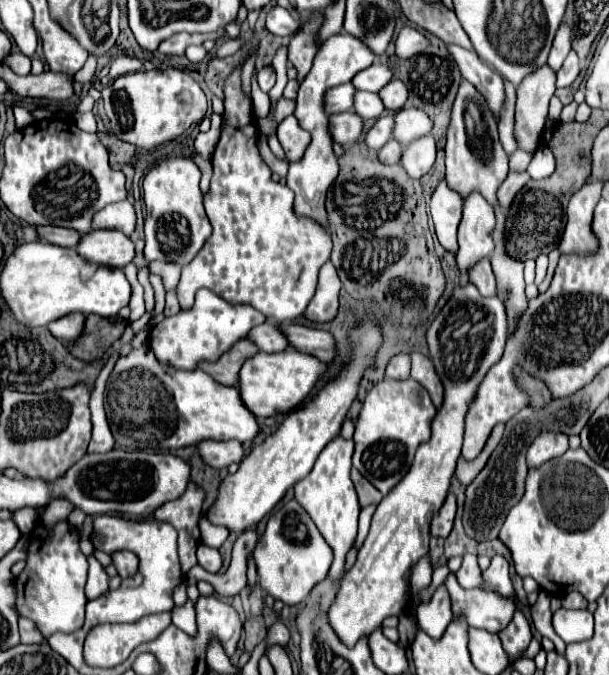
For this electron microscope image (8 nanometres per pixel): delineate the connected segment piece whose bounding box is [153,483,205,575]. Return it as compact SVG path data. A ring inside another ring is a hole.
M193 483L187 485L185 493L179 499L167 501L153 515L157 521L171 523L179 533L179 559L183 575L187 575L187 571L197 565L195 551L201 545L199 519L203 515L203 501L205 491Z

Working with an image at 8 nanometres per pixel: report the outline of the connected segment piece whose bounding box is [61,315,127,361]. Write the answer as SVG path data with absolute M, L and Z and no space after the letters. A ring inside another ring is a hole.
M87 315L85 317L85 329L77 341L61 341L69 353L81 361L93 361L101 359L103 353L111 347L113 341L117 341L125 329L127 321L121 317L99 317L99 315Z

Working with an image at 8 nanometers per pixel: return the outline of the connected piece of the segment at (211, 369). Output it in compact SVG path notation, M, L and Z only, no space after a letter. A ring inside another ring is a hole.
M237 341L237 345L233 345L233 349L229 349L229 351L225 351L215 363L201 361L201 365L197 369L209 373L221 385L233 387L233 385L237 385L237 373L241 369L243 361L257 351L259 349L251 341Z

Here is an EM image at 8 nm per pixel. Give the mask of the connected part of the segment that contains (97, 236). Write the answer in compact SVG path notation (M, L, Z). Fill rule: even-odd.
M89 231L81 237L75 251L95 265L125 267L133 261L133 241L121 231Z

